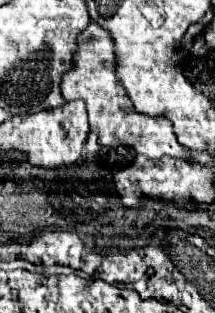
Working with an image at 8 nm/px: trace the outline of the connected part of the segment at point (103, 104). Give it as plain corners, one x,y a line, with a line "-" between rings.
88,25
78,37
74,67
68,73
64,73
62,95
66,99
82,99
86,103
90,129
98,131
98,143
104,147
120,147
120,145
134,147
136,153
146,155
150,159
158,159
164,155
176,159
192,159
192,153
176,141
170,121
164,121
164,117
146,117
134,111
120,81
114,75
114,67
116,55
108,31
104,31
100,25

